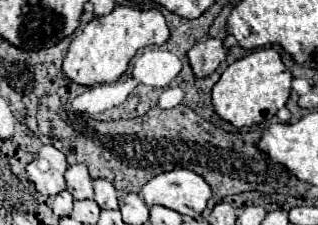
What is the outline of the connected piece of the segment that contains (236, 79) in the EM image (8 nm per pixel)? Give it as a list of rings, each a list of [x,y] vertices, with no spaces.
[[[275,47],[255,49],[251,55],[229,65],[223,71],[221,79],[215,83],[213,87],[215,113],[221,119],[233,123],[235,127],[269,121],[271,117],[275,117],[275,113],[281,107],[285,107],[291,95],[291,81],[293,81],[293,75],[281,61],[281,55]]]

